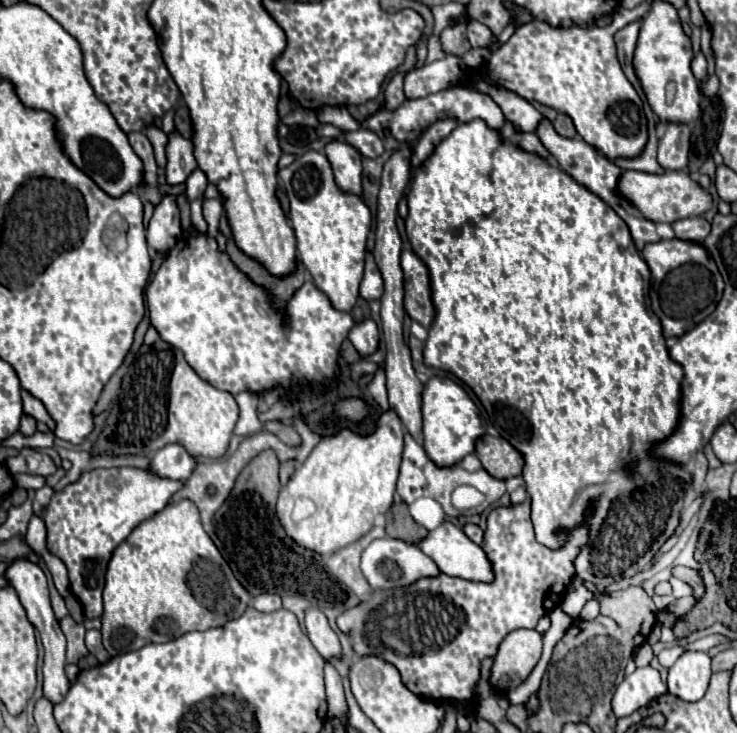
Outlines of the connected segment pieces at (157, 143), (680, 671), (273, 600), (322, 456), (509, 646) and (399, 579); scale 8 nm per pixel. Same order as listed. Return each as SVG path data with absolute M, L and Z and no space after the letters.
M152 127L152 129L148 129L146 137L148 137L150 143L154 145L154 155L156 155L158 167L166 167L166 145L168 145L168 135L162 133L158 127Z
M688 651L678 657L678 661L668 671L668 693L688 703L704 697L712 675L710 661L710 655L704 651Z
M262 593L260 597L254 599L254 607L258 611L264 611L264 613L270 613L270 611L278 611L282 607L282 601L278 595L270 595L270 593Z
M386 411L378 417L376 429L370 435L360 435L352 429L340 429L330 437L328 435L322 437L322 441L314 447L304 465L298 465L290 481L280 489L276 503L276 517L284 527L286 535L300 547L306 547L320 555L332 555L364 537L372 529L374 519L380 513L386 513L394 501L392 497L398 479L402 445L404 445L402 423L392 411Z
M516 629L504 637L492 667L492 685L508 691L520 685L536 667L542 653L542 635L536 629Z
M392 537L374 539L362 553L360 569L362 569L364 577L366 577L366 581L374 589L404 587L404 585L410 585L412 581L416 581L420 577L434 577L436 573L440 573L436 563L428 555L424 555L416 545L400 541L400 539L392 539Z

